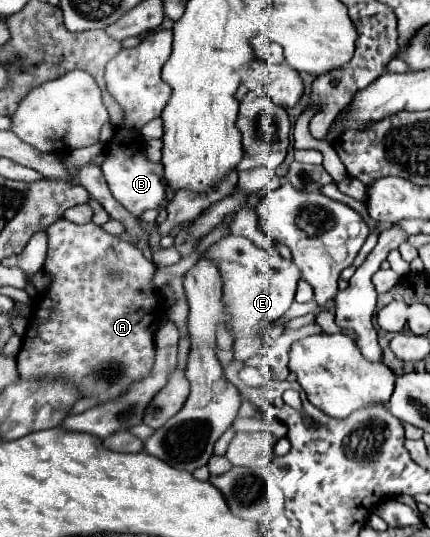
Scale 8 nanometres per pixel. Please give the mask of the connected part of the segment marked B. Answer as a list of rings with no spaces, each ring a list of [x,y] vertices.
[[[156,30],[150,32],[146,38],[140,40],[136,48],[122,48],[108,64],[104,72],[106,90],[112,94],[112,98],[122,106],[124,118],[120,122],[120,128],[114,132],[112,140],[106,144],[106,160],[100,164],[102,174],[110,186],[112,196],[132,214],[140,214],[148,208],[160,208],[160,204],[166,198],[166,182],[164,182],[164,170],[160,162],[150,162],[144,156],[144,140],[142,140],[142,126],[150,120],[158,118],[162,114],[162,108],[166,106],[166,100],[170,98],[168,84],[156,82],[156,76],[160,76],[164,62],[168,60],[172,52],[172,30]]]

